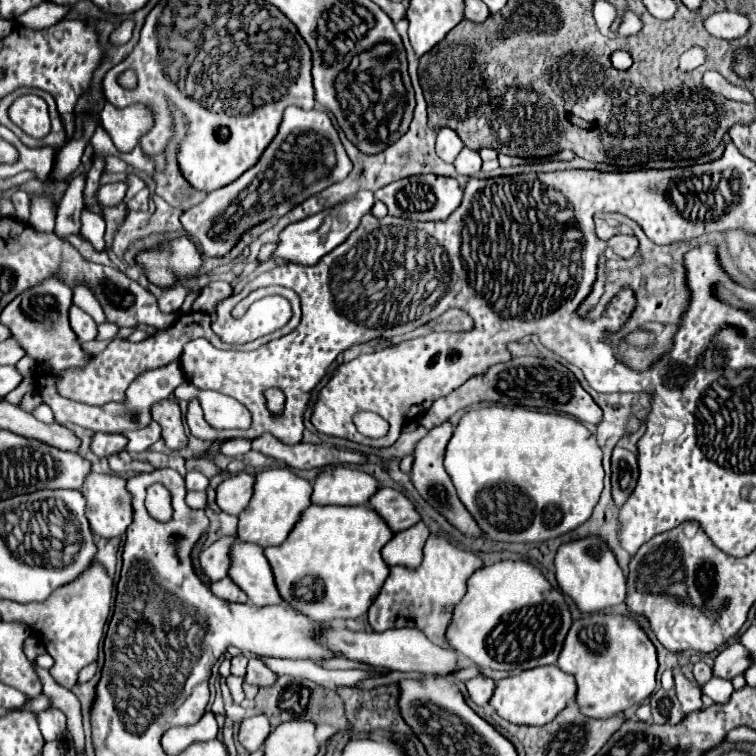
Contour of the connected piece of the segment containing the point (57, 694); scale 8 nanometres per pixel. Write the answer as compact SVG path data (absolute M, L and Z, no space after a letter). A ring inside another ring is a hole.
M38 668L36 672L44 684L44 694L48 694L48 698L52 700L54 708L60 708L66 716L68 716L68 732L76 736L76 748L84 746L84 732L82 732L82 710L80 710L80 700L66 688L60 688L60 684L56 684L50 676L48 670Z

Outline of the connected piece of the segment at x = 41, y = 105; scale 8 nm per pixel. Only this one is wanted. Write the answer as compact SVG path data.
M24 94L12 102L8 108L10 120L22 131L34 138L43 138L51 128L46 102L36 94Z

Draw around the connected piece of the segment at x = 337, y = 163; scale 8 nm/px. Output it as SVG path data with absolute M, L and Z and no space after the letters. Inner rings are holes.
M288 106L282 126L264 150L260 162L244 172L236 182L210 192L198 206L182 212L180 222L188 236L202 246L202 252L212 258L226 256L242 238L242 234L270 218L286 216L296 204L316 196L324 188L340 182L353 168L338 132L322 110L302 110Z

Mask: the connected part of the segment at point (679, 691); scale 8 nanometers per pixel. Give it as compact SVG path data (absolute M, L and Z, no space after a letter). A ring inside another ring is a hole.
M676 672L674 674L674 682L676 682L676 696L682 704L682 712L684 714L690 714L690 712L696 712L702 708L702 692L694 686L694 682L690 682L682 672Z

